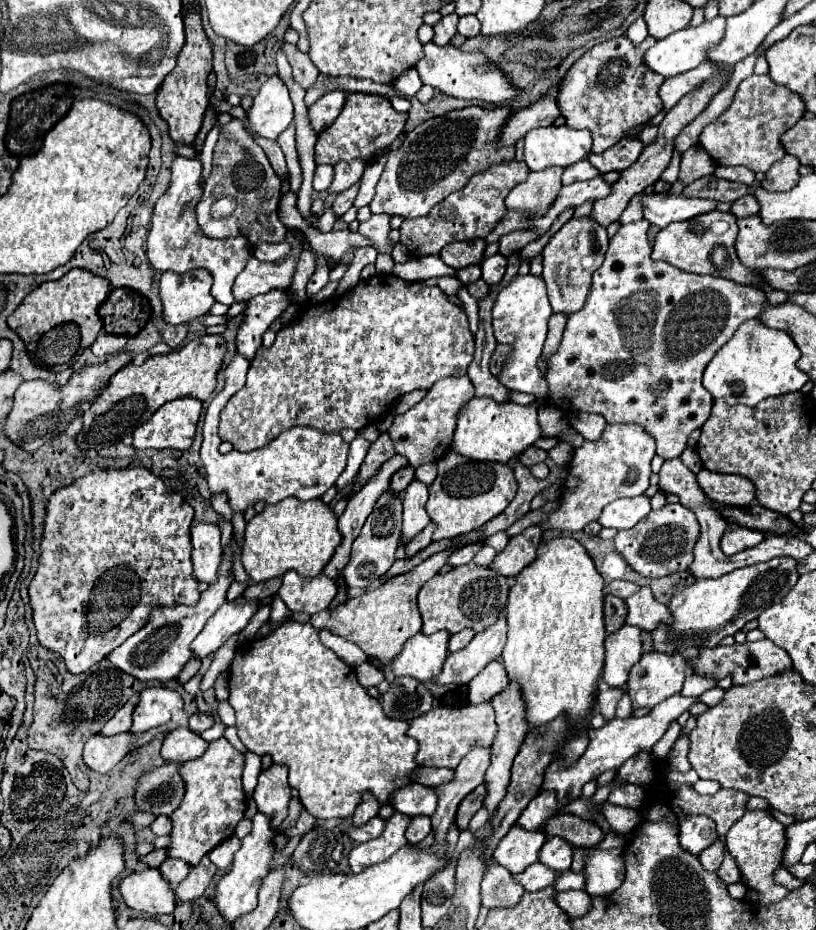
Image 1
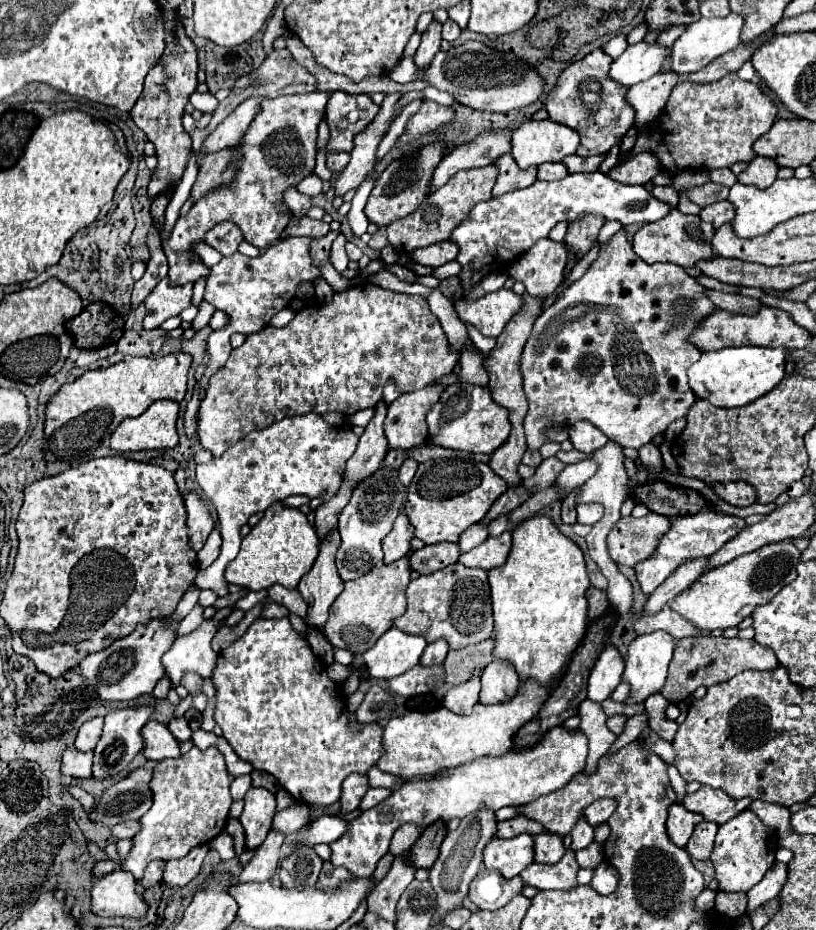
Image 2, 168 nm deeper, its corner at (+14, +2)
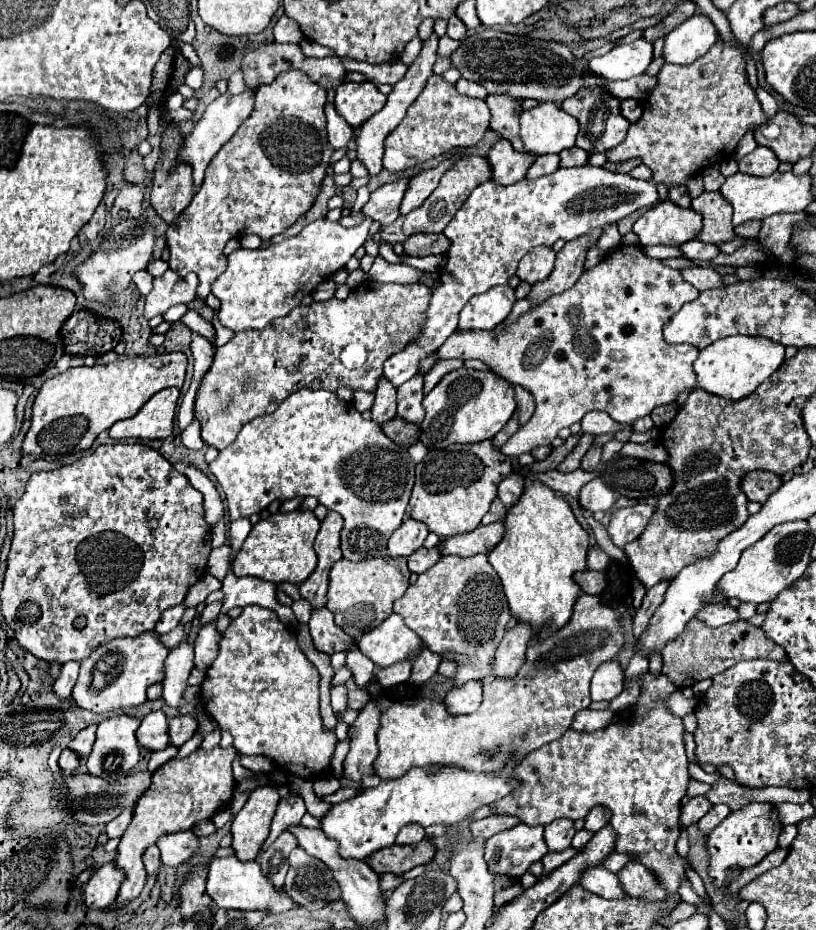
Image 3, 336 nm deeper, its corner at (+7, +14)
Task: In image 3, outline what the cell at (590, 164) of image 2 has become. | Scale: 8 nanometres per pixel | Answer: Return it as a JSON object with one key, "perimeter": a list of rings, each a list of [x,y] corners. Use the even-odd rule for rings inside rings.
{"perimeter":[[[578,146],[562,150],[560,152],[560,166],[584,166],[584,164],[588,164],[588,156],[590,154],[586,150],[580,150]]]}

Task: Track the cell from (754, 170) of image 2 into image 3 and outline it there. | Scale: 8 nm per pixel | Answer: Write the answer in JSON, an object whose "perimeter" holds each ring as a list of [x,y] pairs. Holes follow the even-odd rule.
{"perimeter":[[[758,146],[752,154],[744,156],[740,162],[740,172],[742,174],[752,174],[752,176],[770,176],[780,160],[776,158],[776,154],[772,154],[770,148],[764,148],[764,146]]]}

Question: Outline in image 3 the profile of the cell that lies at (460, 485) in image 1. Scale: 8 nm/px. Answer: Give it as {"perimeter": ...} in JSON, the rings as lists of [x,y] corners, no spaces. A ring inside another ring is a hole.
{"perimeter":[[[490,440],[476,444],[452,444],[446,450],[430,450],[416,466],[416,484],[410,498],[410,516],[428,526],[440,538],[472,532],[496,498],[498,484],[512,474],[512,462]]]}

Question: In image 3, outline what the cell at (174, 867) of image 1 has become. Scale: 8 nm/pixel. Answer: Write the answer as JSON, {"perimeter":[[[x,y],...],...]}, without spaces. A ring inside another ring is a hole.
{"perimeter":[[[150,846],[146,852],[144,852],[144,866],[146,866],[146,872],[148,874],[154,874],[158,868],[160,868],[160,850],[158,846]]]}

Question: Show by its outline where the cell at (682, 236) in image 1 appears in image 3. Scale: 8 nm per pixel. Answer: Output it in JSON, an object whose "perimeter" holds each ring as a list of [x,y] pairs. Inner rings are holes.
{"perimeter":[[[664,200],[644,212],[632,230],[642,246],[682,246],[698,238],[702,216],[692,208],[680,208]]]}

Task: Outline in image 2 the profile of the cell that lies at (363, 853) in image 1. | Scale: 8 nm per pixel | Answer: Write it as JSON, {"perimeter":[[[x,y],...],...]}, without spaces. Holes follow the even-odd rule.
{"perimeter":[[[557,726],[557,728],[549,730],[549,734],[545,734],[545,738],[541,738],[541,742],[537,742],[537,746],[531,746],[529,750],[517,750],[517,752],[513,750],[513,752],[503,754],[499,758],[479,758],[479,760],[461,764],[457,768],[451,768],[447,772],[441,772],[433,778],[409,780],[409,782],[401,784],[399,788],[395,788],[387,800],[383,800],[375,808],[369,808],[369,810],[361,812],[355,820],[349,822],[349,830],[341,838],[337,838],[337,842],[329,844],[331,862],[333,862],[333,866],[347,868],[357,878],[367,878],[377,868],[377,862],[387,854],[391,836],[403,822],[413,822],[413,824],[419,824],[421,828],[427,828],[437,820],[443,820],[443,822],[451,822],[453,818],[461,820],[461,818],[469,816],[471,812],[483,810],[483,808],[495,812],[503,806],[521,806],[521,804],[533,802],[539,796],[545,796],[549,792],[555,792],[555,790],[563,788],[571,780],[571,776],[575,776],[577,772],[581,772],[585,768],[585,758],[587,758],[587,738],[585,738],[585,734],[581,730],[567,732],[565,728]]]}

